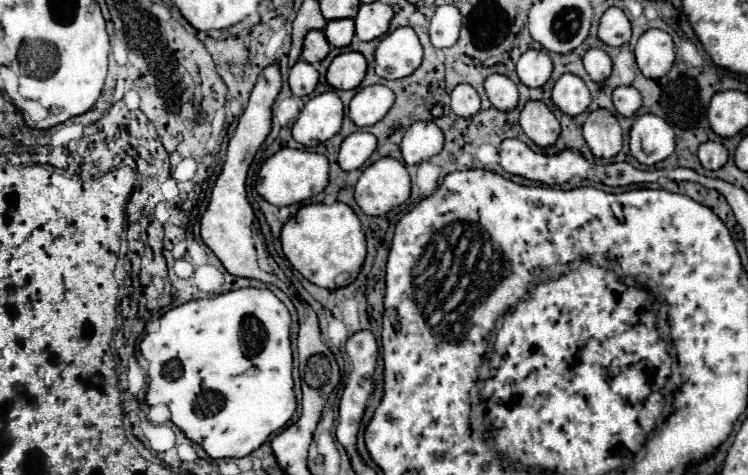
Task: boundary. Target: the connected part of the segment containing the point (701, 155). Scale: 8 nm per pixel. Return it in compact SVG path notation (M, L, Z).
M706 141L698 149L698 159L700 159L700 163L702 163L704 169L720 169L728 161L728 151L720 143Z

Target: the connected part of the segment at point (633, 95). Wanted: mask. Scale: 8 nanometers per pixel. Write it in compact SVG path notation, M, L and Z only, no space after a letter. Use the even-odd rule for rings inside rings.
M618 87L618 89L614 89L612 101L620 115L632 117L642 105L642 95L634 87Z

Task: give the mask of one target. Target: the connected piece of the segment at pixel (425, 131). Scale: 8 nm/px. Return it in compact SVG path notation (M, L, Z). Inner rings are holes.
M416 121L400 143L402 157L408 165L422 163L442 151L444 133L432 121Z

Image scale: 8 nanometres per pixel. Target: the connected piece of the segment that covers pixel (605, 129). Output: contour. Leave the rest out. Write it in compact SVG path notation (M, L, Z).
M606 109L592 111L584 123L584 141L596 159L610 159L620 153L622 129L616 117Z

